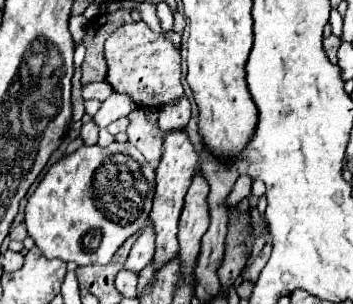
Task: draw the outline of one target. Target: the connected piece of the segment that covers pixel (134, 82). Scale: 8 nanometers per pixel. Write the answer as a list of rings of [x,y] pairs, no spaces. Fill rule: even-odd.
[[[137,21],[129,25],[121,25],[115,29],[109,39],[105,41],[105,61],[107,61],[107,83],[119,93],[131,95],[131,99],[139,107],[161,107],[165,103],[171,103],[183,95],[183,85],[181,85],[181,55],[179,49],[175,49],[161,33],[153,33],[147,23]]]

